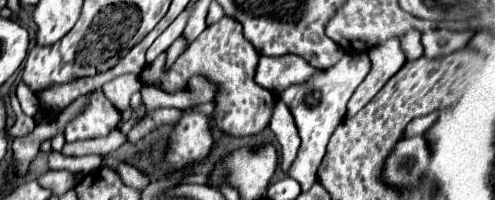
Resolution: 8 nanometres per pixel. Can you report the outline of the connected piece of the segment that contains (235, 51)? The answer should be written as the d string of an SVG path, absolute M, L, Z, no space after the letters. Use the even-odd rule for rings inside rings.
M229 16L221 18L219 22L207 26L171 66L165 66L165 62L167 52L161 52L157 60L147 64L141 72L143 84L157 86L165 92L179 92L187 86L187 80L191 76L203 76L205 80L215 84L213 114L215 120L219 120L217 128L221 132L241 138L259 134L269 126L277 98L271 90L265 90L255 82L259 52L255 52L253 44L243 36L243 26L239 26L239 20L231 20Z

